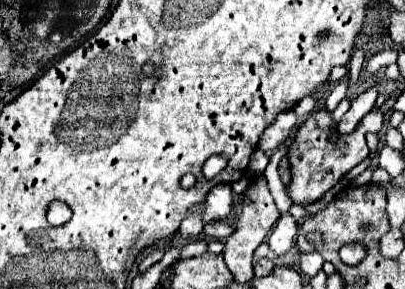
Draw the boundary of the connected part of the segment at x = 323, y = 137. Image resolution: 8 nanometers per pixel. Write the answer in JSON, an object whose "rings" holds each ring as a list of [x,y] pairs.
{"rings":[[[321,109],[311,113],[311,117],[301,125],[301,129],[297,131],[295,141],[291,143],[289,149],[289,161],[291,161],[291,183],[287,185],[287,193],[291,197],[291,201],[295,205],[309,205],[321,199],[327,192],[329,187],[333,187],[349,169],[353,169],[355,165],[359,165],[367,155],[369,155],[369,147],[365,145],[365,133],[375,133],[383,127],[385,115],[379,113],[377,109],[373,109],[371,113],[367,113],[359,127],[345,135],[345,137],[337,137],[335,135],[335,127],[331,121],[331,115]]]}

